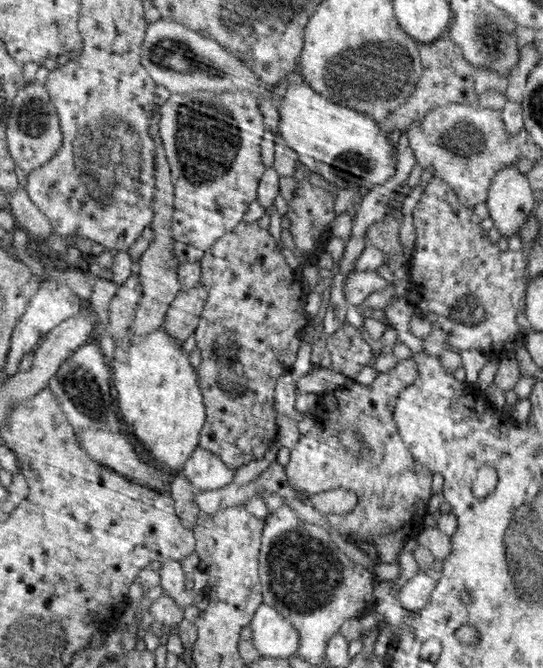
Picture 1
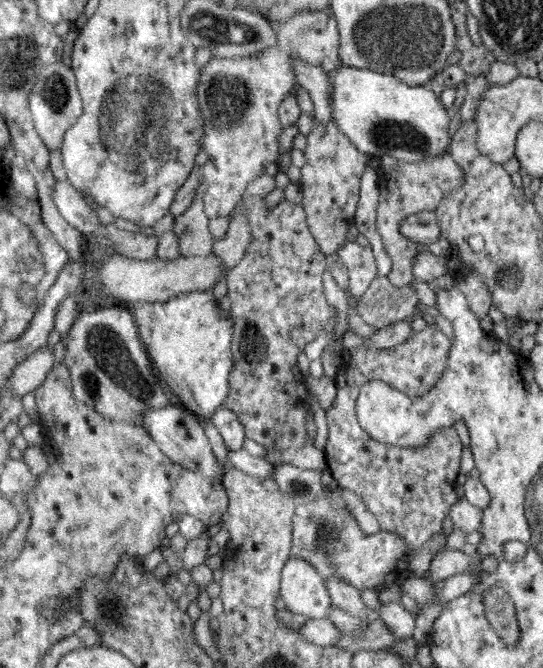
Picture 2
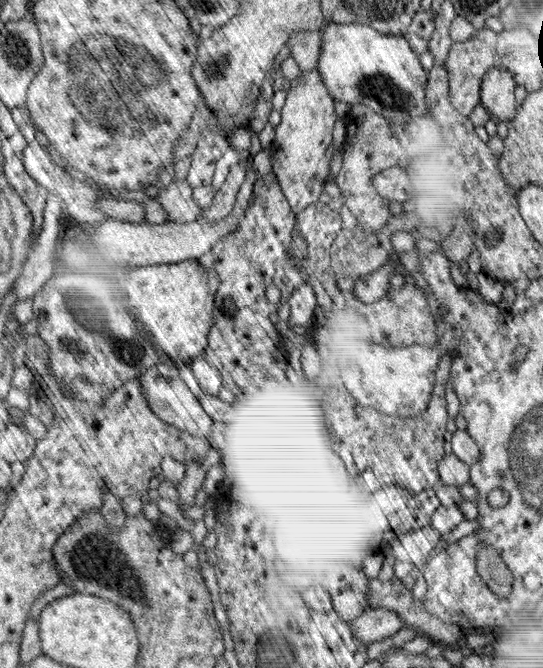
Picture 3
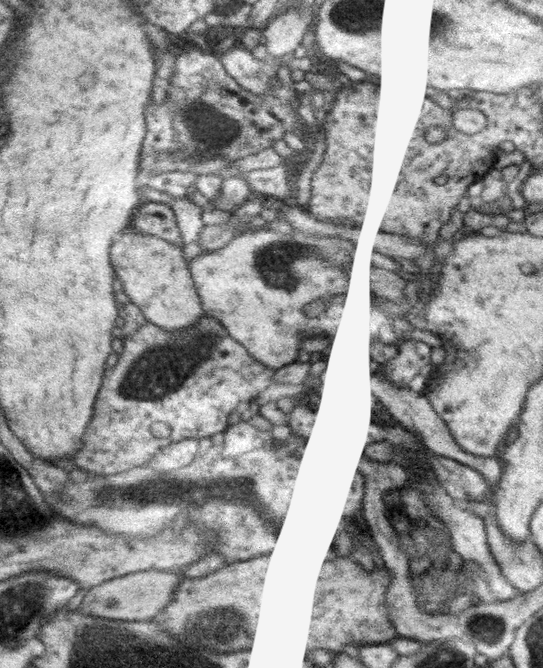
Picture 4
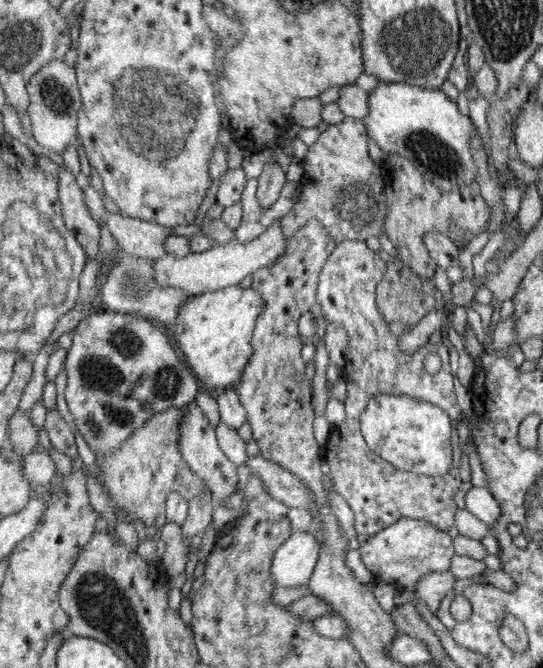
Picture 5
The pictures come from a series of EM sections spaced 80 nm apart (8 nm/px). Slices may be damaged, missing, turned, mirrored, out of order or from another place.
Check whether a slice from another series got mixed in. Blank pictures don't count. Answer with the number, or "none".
4

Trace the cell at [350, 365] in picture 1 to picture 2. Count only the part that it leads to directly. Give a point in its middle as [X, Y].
[383, 305]

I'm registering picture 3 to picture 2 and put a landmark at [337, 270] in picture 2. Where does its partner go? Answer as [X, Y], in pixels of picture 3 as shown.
[304, 228]

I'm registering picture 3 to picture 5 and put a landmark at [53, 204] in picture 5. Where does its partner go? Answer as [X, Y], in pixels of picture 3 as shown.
[1, 163]

